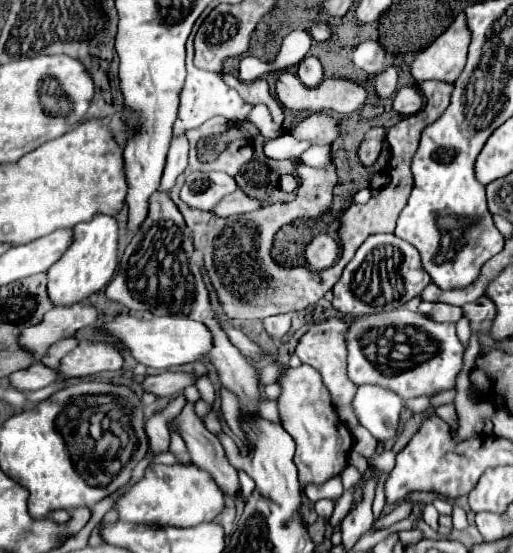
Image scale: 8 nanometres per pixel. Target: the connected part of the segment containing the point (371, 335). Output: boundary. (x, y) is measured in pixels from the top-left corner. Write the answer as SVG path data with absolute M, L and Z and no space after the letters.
M409 309L357 317L347 333L347 349L349 379L355 385L379 385L405 399L451 389L463 359L455 323L435 323Z

